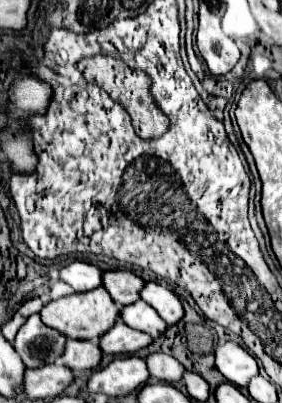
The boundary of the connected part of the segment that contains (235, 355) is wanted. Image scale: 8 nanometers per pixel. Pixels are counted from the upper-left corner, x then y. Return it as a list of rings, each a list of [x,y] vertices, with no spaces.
[[[233,341],[215,349],[215,365],[221,375],[235,387],[247,387],[249,381],[259,375],[257,359]]]

